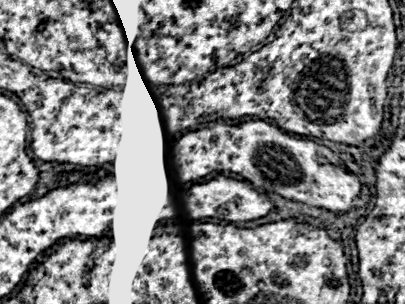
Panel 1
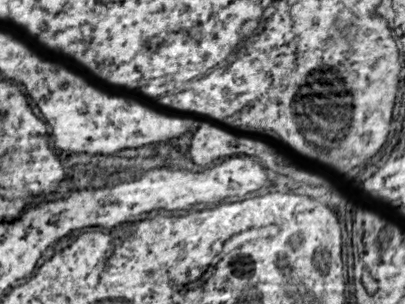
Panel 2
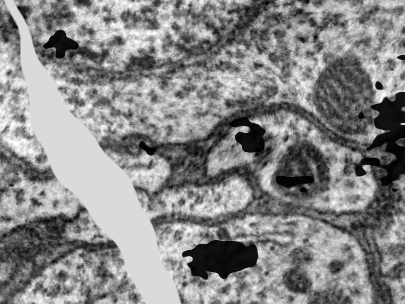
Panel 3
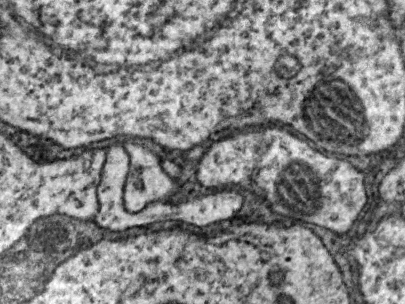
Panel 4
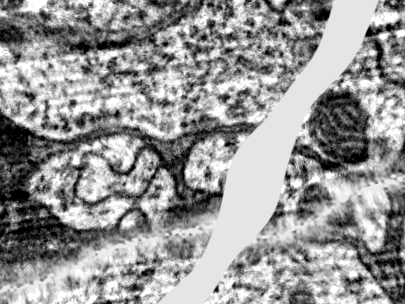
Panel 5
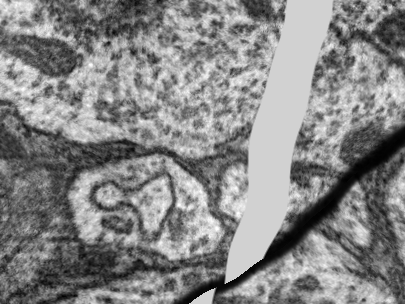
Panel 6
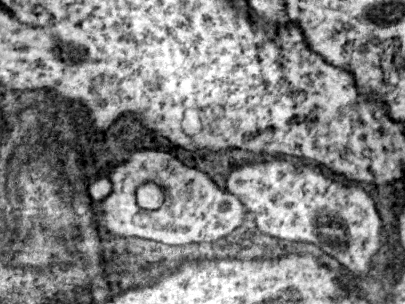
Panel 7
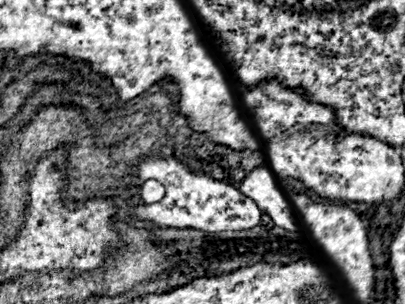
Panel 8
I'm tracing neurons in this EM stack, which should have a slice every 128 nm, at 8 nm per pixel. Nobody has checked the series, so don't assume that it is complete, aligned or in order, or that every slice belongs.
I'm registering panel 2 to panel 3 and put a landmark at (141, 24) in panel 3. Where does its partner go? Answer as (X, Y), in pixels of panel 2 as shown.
(122, 48)

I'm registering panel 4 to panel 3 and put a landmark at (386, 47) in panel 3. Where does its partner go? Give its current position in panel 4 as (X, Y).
(368, 56)

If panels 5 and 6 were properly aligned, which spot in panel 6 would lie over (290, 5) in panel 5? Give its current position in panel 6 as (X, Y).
(351, 22)

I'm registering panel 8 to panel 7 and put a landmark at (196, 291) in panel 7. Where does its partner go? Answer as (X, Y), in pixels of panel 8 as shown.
(213, 280)

